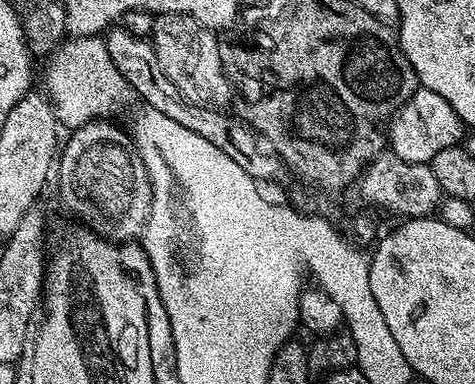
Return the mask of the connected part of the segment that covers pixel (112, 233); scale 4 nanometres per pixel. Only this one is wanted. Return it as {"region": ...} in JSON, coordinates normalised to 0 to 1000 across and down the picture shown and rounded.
{"region":[[[202,315],[187,323],[179,323],[173,331],[156,339],[145,352],[147,362],[135,365],[133,380],[124,393],[124,432],[116,445],[116,477],[128,484],[128,529],[156,560],[156,573],[168,576],[185,599],[194,602],[198,612],[211,612],[215,622],[240,635],[240,638],[272,638],[282,628],[295,625],[305,607],[305,589],[314,573],[314,557],[318,555],[318,523],[322,521],[322,505],[318,503],[318,471],[314,469],[314,453],[309,440],[301,430],[301,419],[293,409],[288,383],[280,367],[280,354],[269,339],[263,341],[255,331],[244,331],[238,315]]]}

